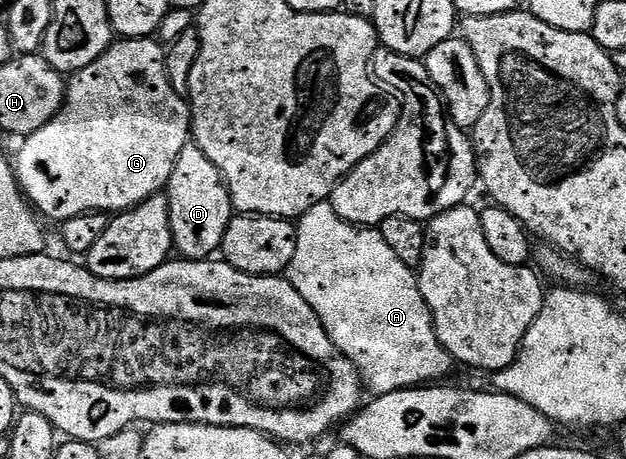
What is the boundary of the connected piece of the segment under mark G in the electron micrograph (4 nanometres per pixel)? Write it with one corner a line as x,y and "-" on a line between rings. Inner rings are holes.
153,37
118,40
109,46
95,62
88,64
88,68
78,71
69,79
66,87
66,98
62,102
58,115
52,120
48,120
48,124
44,124
44,128
25,135
23,142
26,143
19,148
18,158
16,154
18,184
22,187
23,194
26,195
35,211
43,219
51,218
55,224
64,223
69,218
75,218
81,214
105,212
114,216
123,210
131,210
133,206
139,206
154,194
161,194
165,191
168,180
172,176
172,168
176,168
176,156
180,156
180,152
191,141
191,138
190,107
187,99
183,95
177,94
168,80
166,50
163,43

